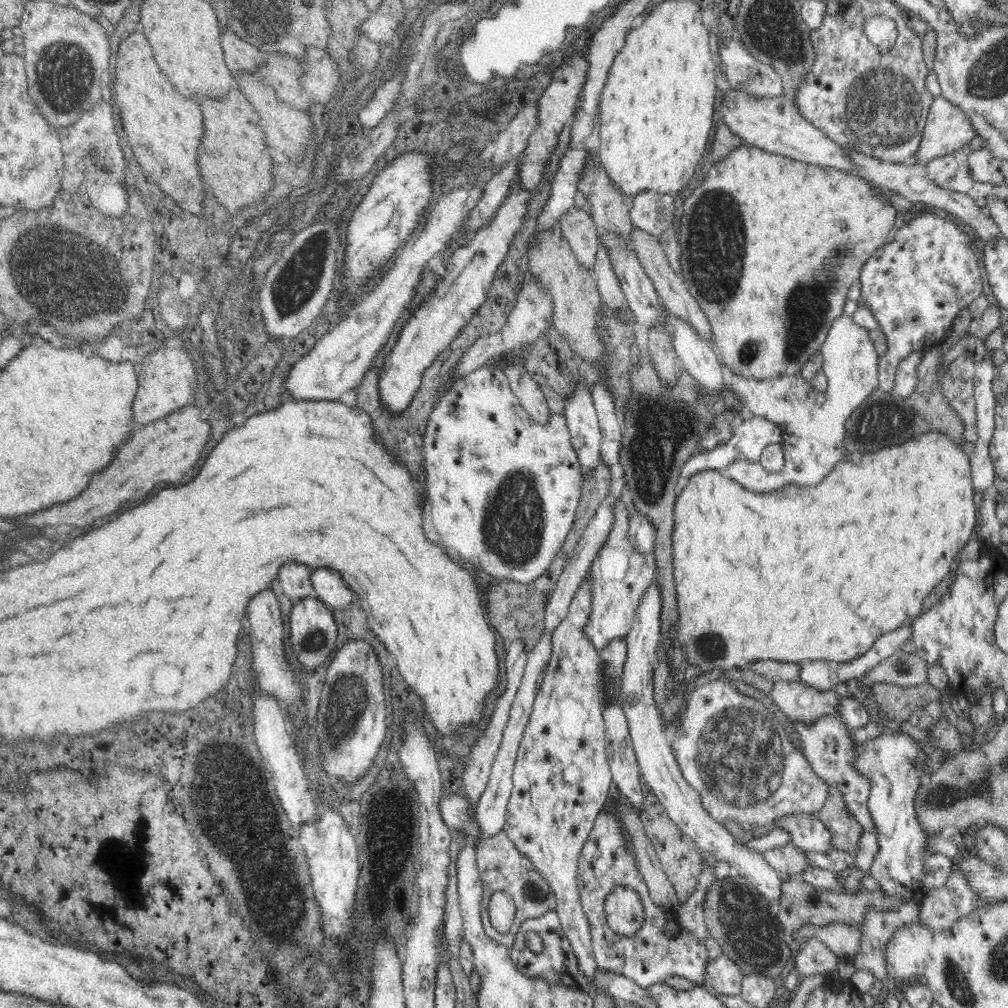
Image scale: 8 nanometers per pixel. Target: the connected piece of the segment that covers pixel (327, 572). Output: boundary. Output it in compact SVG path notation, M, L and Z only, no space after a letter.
M326 567L312 568L310 581L317 598L332 609L344 609L355 596L338 571Z

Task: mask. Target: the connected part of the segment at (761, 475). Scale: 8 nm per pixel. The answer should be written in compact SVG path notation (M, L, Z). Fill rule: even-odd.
M738 459L731 462L723 473L732 480L739 482L744 488L756 493L770 493L781 489L784 482L782 476L777 473L766 472L759 462L748 462Z

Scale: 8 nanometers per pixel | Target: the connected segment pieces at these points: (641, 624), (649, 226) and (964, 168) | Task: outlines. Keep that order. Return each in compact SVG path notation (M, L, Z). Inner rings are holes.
M655 568L656 578L652 580L646 592L642 595L638 603L633 625L626 636L627 657L621 674L621 689L619 698L624 709L632 746L637 757L639 772L644 778L644 782L652 788L657 797L657 801L664 807L668 816L676 823L685 835L688 835L703 852L709 852L711 856L720 862L729 864L738 870L746 880L764 897L768 902L778 900L782 894L782 875L776 872L764 859L764 855L756 852L738 842L723 823L719 823L715 818L706 814L706 809L702 806L698 791L686 782L678 763L671 749L671 745L666 740L666 735L662 732L662 720L658 718L658 708L654 701L654 660L656 660L656 650L660 644L662 627L660 627L660 612L662 612L662 590L658 585L657 568Z
M646 190L632 196L630 220L633 226L659 239L674 220L672 195Z
M976 136L972 142L955 150L952 154L945 154L933 158L925 164L928 176L936 186L966 194L976 201L982 201L992 194L992 183L982 183L972 180L969 175L968 156L978 150L982 137Z

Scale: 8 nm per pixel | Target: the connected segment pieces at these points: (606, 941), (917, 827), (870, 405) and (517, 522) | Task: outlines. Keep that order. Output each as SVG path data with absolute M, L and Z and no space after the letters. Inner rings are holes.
M602 810L594 821L578 860L578 893L590 926L597 968L626 976L645 989L650 985L662 983L670 976L683 976L695 982L696 986L703 986L707 964L710 962L704 941L690 935L678 922L670 935L666 933L665 925L670 921L676 921L677 912L666 912L663 906L657 906L651 899L649 888L637 866L634 851L632 847L626 849L626 844L630 845L629 840L624 841L618 821L610 813ZM616 886L627 886L641 898L644 924L632 937L619 937L607 924L604 902Z
M899 731L885 732L859 746L854 743L854 747L854 767L870 781L868 811L878 839L878 852L869 874L880 883L886 898L901 896L906 903L915 901L920 905L929 890L948 880L952 870L952 861L947 856L927 850L927 836L914 809L914 796L927 768L926 752L914 738Z
M962 308L958 312L952 326L948 328L944 338L940 343L930 347L922 354L921 361L917 368L917 386L914 392L902 398L891 392L877 391L870 394L870 402L864 402L862 406L862 415L860 418L860 428L856 431L854 428L850 430L850 438L846 438L846 442L850 442L850 450L860 451L863 455L866 450L882 450L882 448L892 447L896 444L902 444L910 438L915 438L918 434L925 433L941 433L960 444L964 450L969 450L971 445L965 440L964 427L962 427L962 418L958 416L954 407L950 405L948 398L942 392L941 380L938 379L938 365L941 363L940 358L947 354L952 344L958 342L969 334L969 326L972 316L967 308ZM870 434L870 436L868 436ZM878 434L878 436L874 436Z
M500 364L490 367L480 367L455 380L450 389L438 397L432 412L429 414L427 427L423 437L423 469L425 470L425 487L432 500L432 520L438 528L440 542L444 548L450 548L464 562L470 562L475 567L504 582L533 583L538 580L548 568L553 567L553 559L564 542L574 522L574 516L579 506L582 485L585 476L574 453L571 435L563 413L551 413L548 424L540 424L532 420L519 398L512 392L508 377L505 376Z

